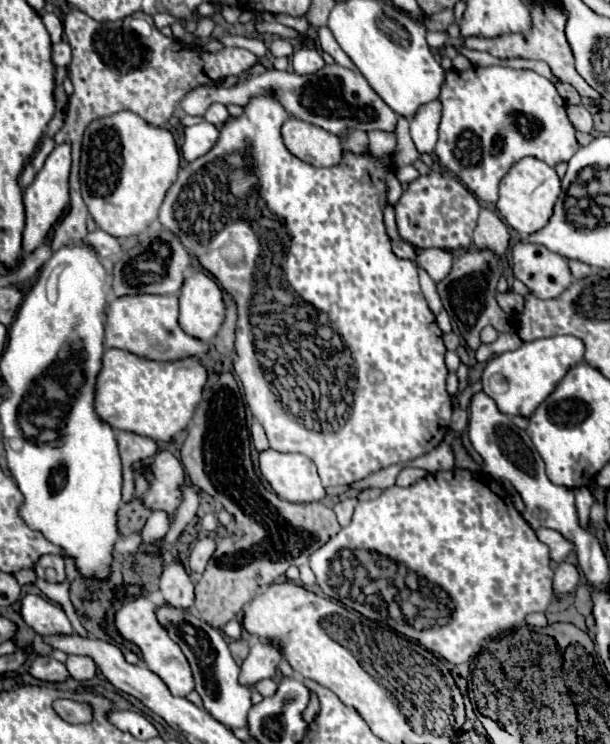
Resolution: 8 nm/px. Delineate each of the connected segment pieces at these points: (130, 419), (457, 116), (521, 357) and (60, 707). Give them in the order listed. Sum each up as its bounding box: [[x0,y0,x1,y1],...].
[[94,348,208,442],[434,66,580,202],[482,336,584,416],[54,700,94,724]]

